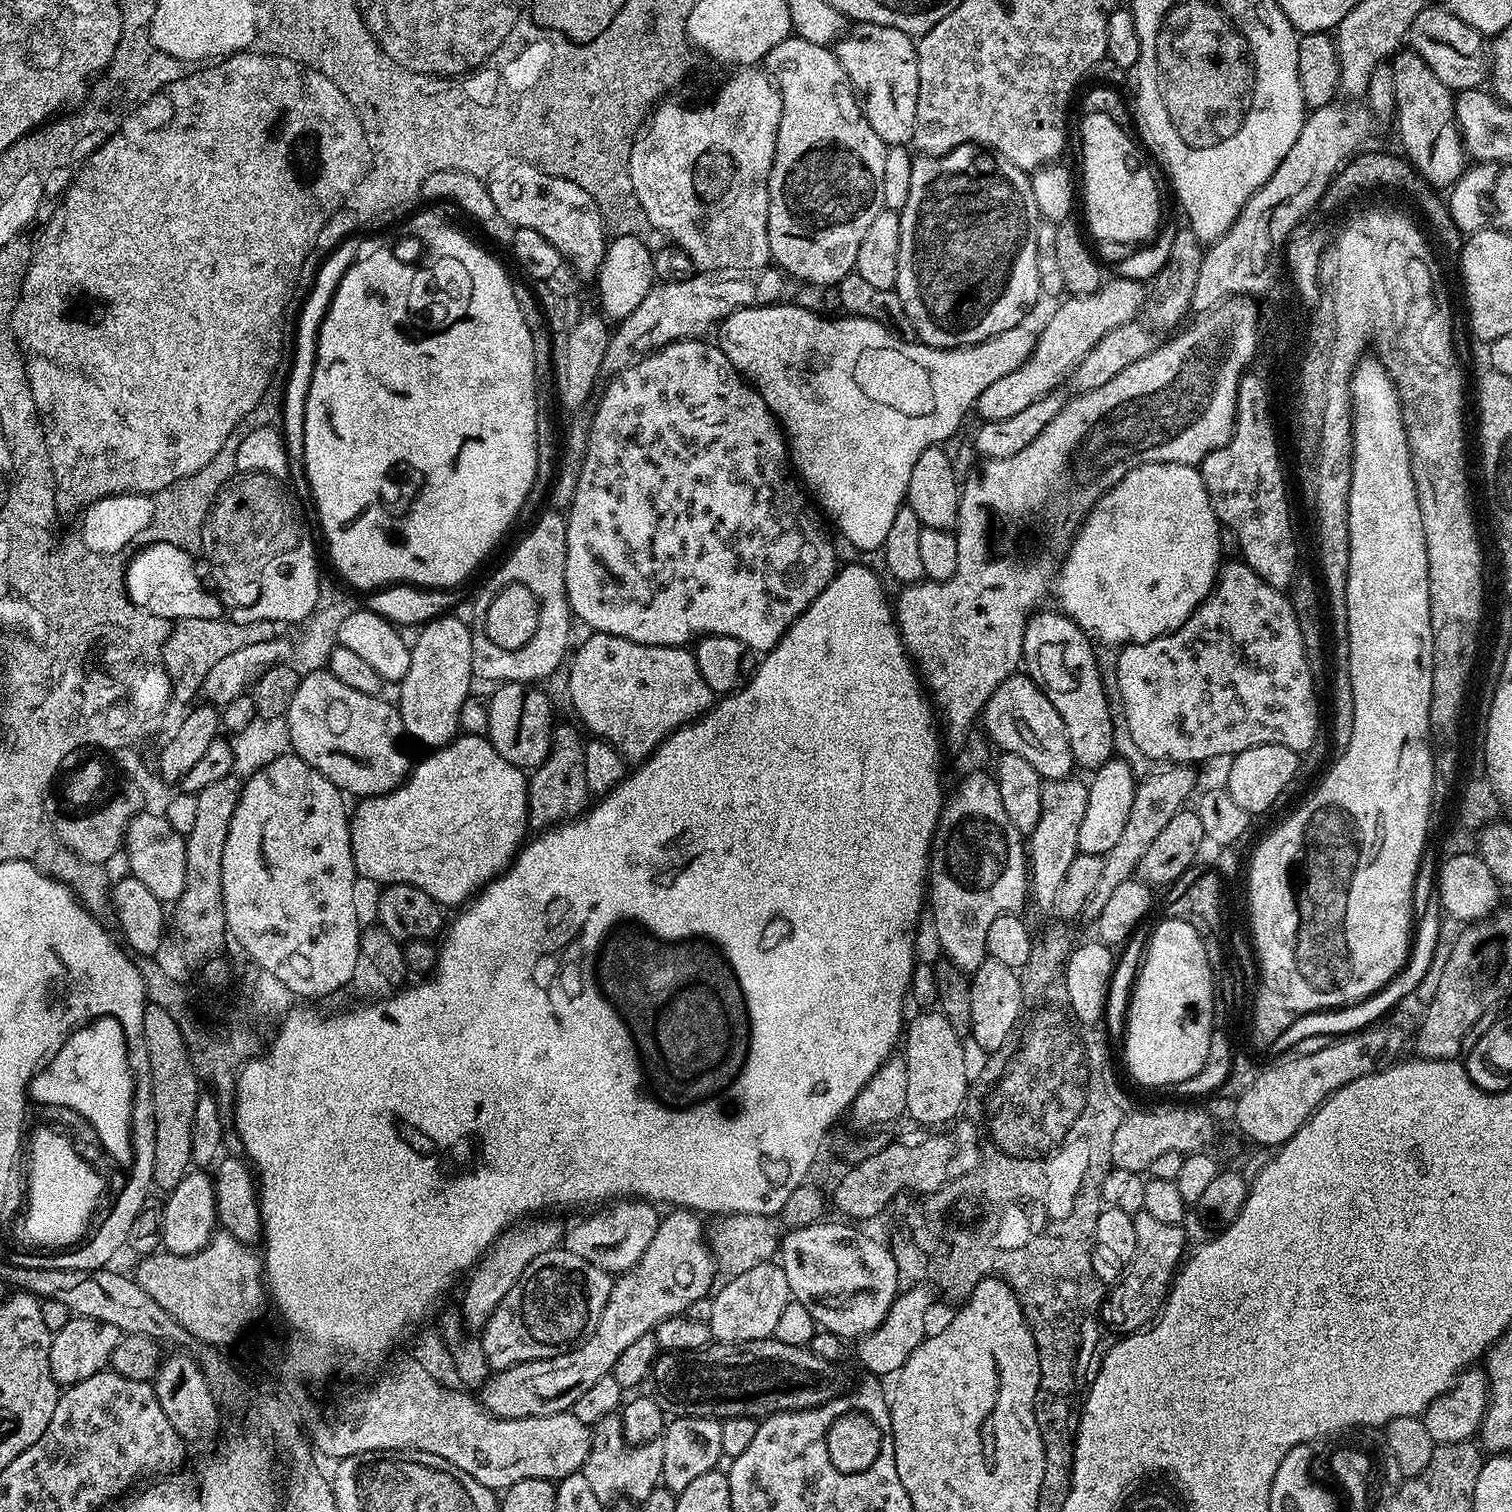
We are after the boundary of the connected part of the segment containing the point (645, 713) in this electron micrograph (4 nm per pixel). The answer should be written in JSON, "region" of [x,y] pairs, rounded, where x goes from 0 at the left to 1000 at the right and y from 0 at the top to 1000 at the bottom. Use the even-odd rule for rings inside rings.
{"region":[[[392,418],[384,425],[376,444],[376,460],[378,462],[379,470],[384,473],[383,478],[387,482],[389,481],[394,489],[405,492],[415,504],[428,503],[444,484],[465,474],[472,465],[472,459],[470,454],[467,454],[460,433],[454,428],[420,426],[400,418]]]}

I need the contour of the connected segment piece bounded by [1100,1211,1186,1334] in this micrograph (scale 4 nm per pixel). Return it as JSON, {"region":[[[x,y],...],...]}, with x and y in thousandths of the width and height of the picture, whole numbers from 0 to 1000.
{"region":[[[756,801],[749,804],[750,808],[750,832],[747,832],[746,839],[741,846],[735,850],[728,864],[728,872],[733,876],[738,882],[748,882],[759,878],[772,859],[772,853],[775,851],[776,846],[784,833],[783,812],[779,810],[768,808]]]}

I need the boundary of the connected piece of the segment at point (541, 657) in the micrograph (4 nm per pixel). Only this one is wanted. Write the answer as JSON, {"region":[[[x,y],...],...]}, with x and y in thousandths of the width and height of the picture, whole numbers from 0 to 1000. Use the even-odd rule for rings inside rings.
{"region":[[[360,337],[352,349],[341,360],[333,374],[321,385],[313,394],[312,407],[323,407],[325,399],[333,394],[341,386],[347,386],[347,397],[354,399],[354,413],[313,413],[312,423],[312,442],[314,449],[331,452],[350,452],[364,446],[372,437],[377,417],[380,413],[378,402],[374,393],[375,343],[370,338]]]}

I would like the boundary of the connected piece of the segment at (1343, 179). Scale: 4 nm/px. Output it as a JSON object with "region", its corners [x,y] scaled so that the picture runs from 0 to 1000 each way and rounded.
{"region":[[[903,101],[899,101],[892,105],[881,117],[878,121],[878,125],[876,126],[876,130],[872,136],[872,140],[881,140],[886,136],[888,136],[894,131],[897,130],[899,124],[905,126],[906,124],[917,124],[922,126],[931,130],[938,138],[938,140],[944,146],[947,146],[947,152],[952,160],[958,161],[958,165],[960,169],[965,169],[968,164],[968,156],[966,151],[961,146],[957,136],[957,133],[953,130],[952,126],[942,121],[937,115],[933,108],[927,103],[922,103],[918,101]]]}

